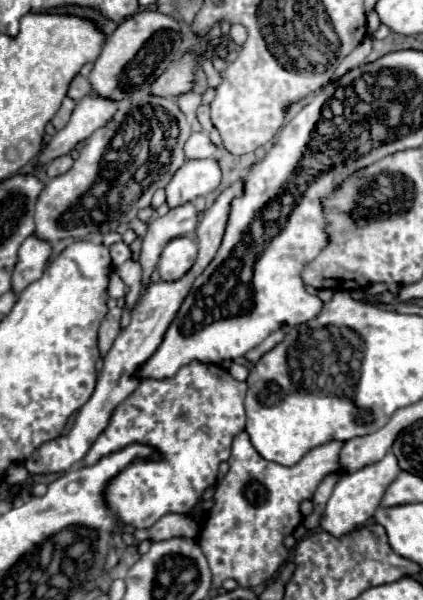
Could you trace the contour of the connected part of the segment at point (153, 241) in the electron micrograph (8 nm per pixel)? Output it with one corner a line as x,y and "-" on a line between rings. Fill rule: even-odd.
192,203
174,207
164,217
158,217
154,223
150,223
148,233
142,241
142,253
140,253
140,265
144,269
142,285
148,283
150,273
154,271
166,243
174,237
192,235
196,229
196,223
198,223
198,211

